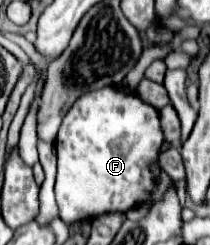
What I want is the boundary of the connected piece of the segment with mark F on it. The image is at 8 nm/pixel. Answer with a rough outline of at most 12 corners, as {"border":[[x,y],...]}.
{"border":[[106,86],[58,138],[56,202],[76,224],[170,186],[150,178],[158,110]]}

